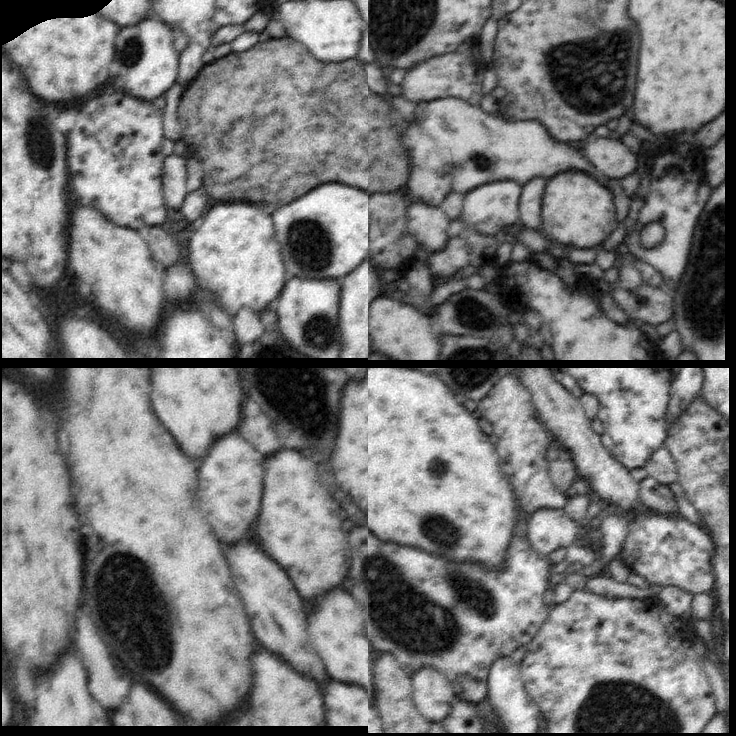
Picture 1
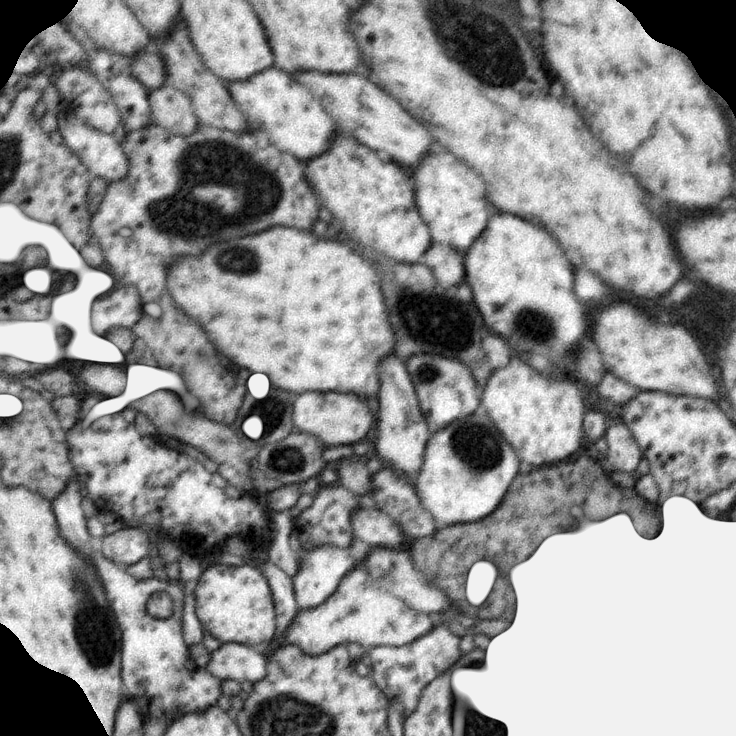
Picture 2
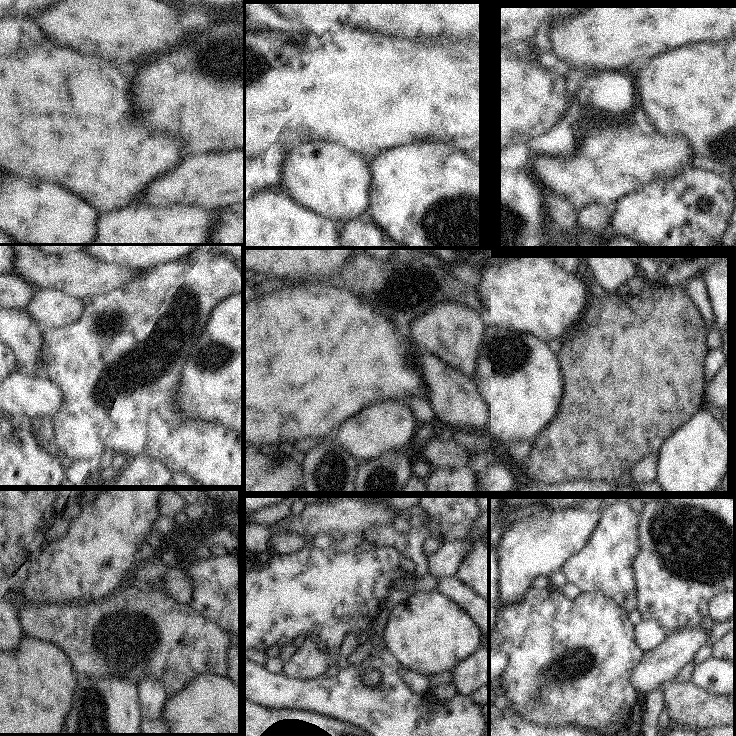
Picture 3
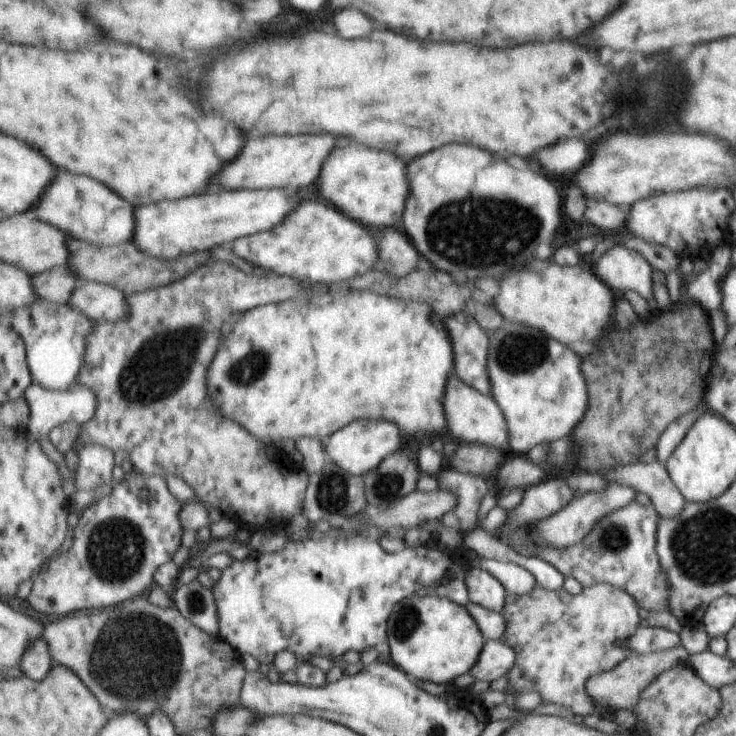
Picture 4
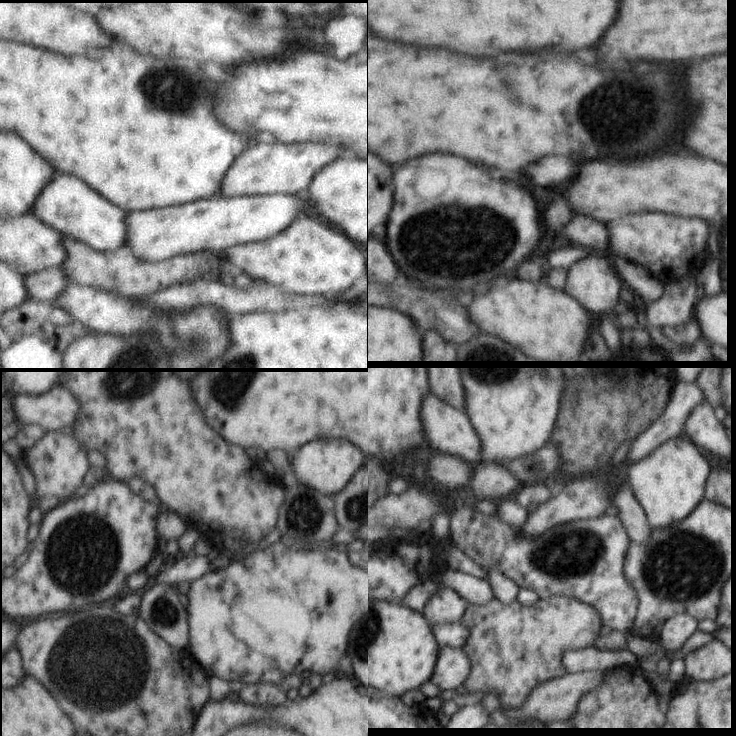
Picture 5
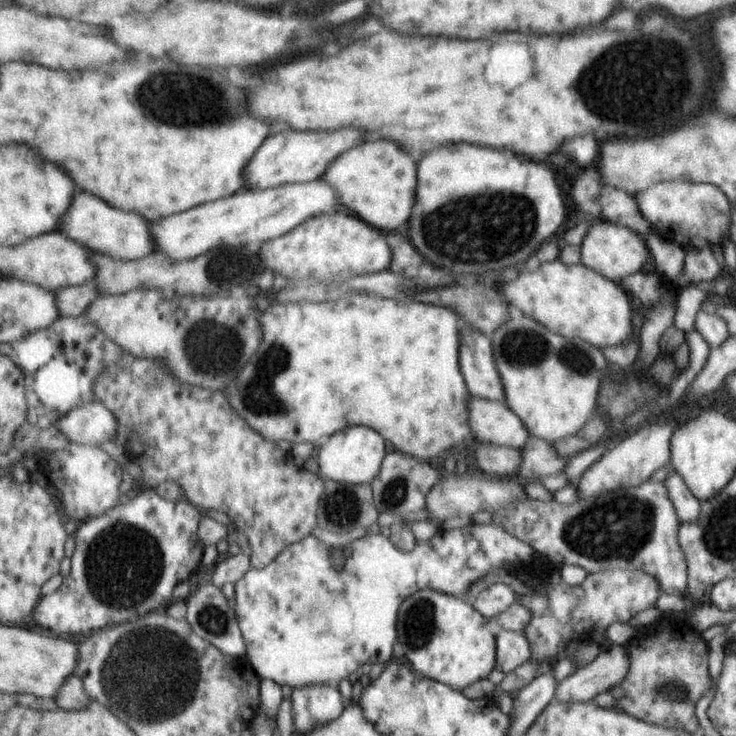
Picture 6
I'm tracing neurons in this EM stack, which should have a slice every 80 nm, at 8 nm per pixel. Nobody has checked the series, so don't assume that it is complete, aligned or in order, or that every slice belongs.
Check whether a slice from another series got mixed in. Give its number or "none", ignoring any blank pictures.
none

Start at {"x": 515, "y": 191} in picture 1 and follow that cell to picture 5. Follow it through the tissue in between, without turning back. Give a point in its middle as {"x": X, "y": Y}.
{"x": 446, "y": 606}

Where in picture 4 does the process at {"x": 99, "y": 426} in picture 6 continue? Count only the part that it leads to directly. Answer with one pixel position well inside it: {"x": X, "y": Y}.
{"x": 49, "y": 408}

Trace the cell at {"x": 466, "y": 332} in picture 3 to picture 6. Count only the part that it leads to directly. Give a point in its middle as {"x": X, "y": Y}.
{"x": 481, "y": 379}

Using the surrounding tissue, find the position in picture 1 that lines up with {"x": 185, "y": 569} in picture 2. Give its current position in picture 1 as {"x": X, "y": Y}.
{"x": 609, "y": 258}

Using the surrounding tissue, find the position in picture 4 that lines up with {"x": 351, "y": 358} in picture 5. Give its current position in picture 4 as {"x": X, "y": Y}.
{"x": 381, "y": 343}

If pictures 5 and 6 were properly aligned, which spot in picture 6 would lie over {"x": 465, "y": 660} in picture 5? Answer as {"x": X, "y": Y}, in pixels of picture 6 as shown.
{"x": 518, "y": 645}

